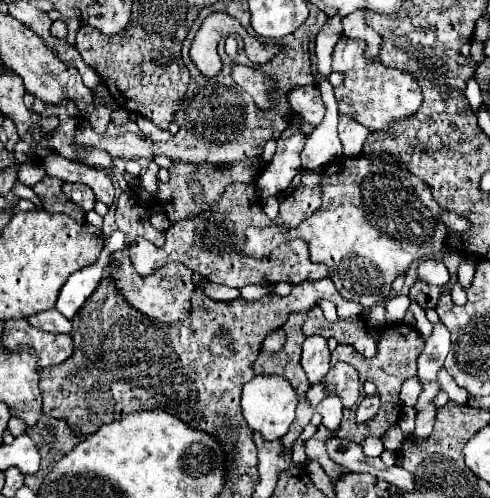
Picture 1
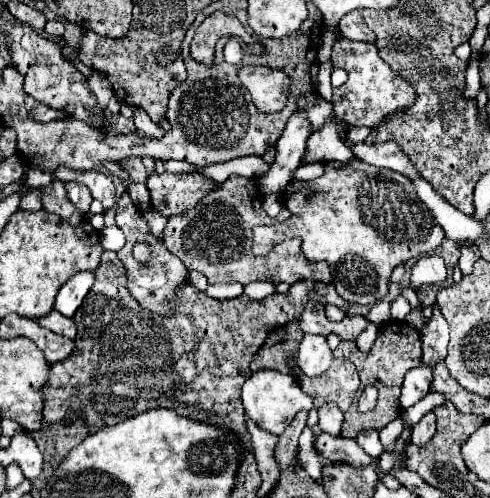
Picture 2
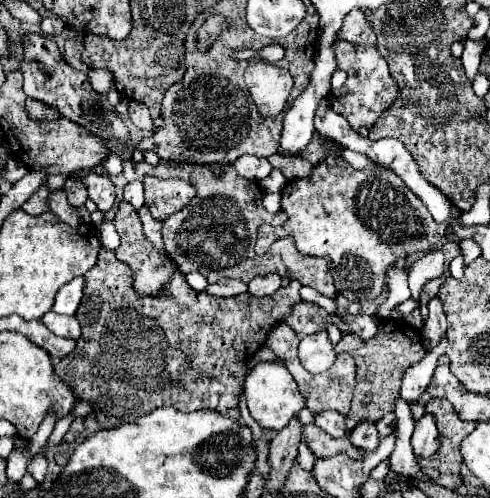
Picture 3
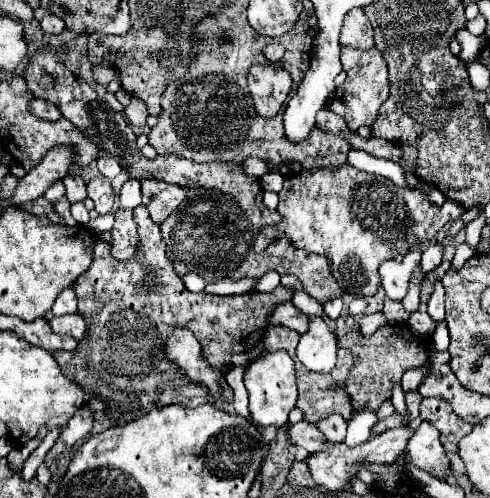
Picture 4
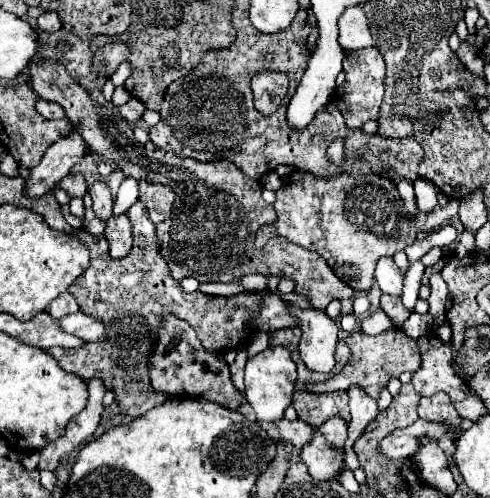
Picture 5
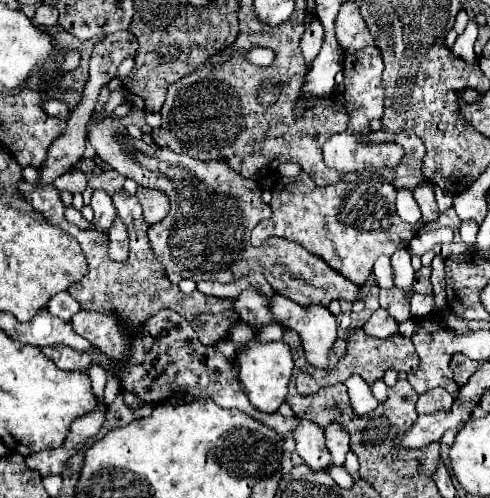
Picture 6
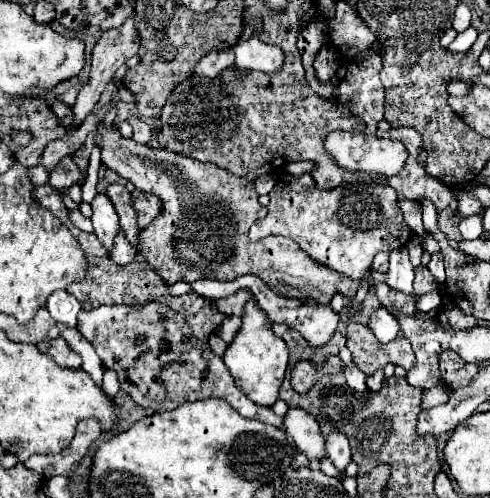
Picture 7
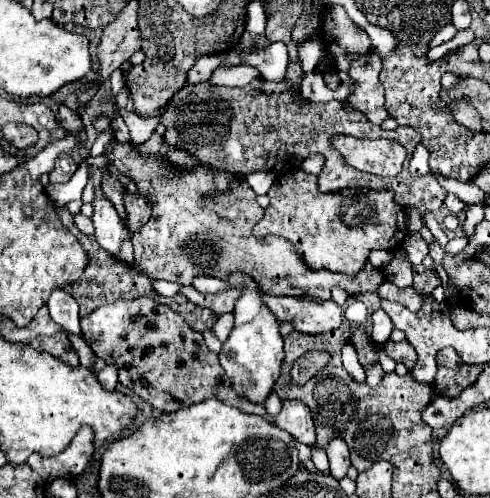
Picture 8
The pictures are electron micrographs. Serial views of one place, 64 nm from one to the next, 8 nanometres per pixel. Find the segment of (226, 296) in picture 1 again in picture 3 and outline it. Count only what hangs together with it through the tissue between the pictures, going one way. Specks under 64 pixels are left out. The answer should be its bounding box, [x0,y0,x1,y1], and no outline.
[206,280,246,298]

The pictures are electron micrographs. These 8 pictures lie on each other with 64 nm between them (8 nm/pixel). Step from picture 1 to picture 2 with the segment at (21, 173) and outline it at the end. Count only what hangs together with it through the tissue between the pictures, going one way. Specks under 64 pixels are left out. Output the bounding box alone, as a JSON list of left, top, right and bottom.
[24,168,54,188]

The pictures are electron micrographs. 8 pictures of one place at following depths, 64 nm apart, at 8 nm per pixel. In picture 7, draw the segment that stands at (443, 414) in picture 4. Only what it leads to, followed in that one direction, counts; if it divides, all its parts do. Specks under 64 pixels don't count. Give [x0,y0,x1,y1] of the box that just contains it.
[422,386,450,408]

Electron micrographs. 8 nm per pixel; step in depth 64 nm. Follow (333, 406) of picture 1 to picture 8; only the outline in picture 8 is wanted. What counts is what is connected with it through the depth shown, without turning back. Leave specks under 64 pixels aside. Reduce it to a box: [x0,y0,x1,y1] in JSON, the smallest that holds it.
[324,438,350,480]

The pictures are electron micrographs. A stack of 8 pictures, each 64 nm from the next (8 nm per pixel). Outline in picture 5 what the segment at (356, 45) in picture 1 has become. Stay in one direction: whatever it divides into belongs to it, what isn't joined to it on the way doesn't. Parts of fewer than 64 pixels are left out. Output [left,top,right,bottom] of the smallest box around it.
[332,46,386,130]

